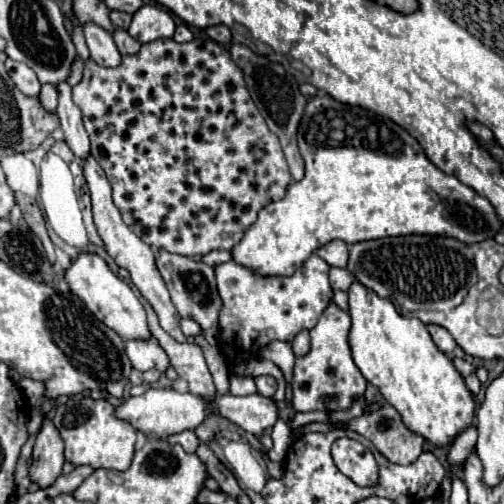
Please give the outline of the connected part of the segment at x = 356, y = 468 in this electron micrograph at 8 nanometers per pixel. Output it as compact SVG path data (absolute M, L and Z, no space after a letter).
M342 437L332 445L332 457L336 467L360 487L378 485L378 467L374 455L356 439Z

